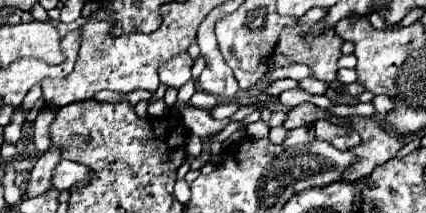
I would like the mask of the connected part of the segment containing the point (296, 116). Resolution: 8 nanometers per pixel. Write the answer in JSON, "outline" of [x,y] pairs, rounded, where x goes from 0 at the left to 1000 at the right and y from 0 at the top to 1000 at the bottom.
{"outline":[[[711,484],[711,493],[688,502],[688,512],[674,531],[674,559],[669,559],[664,587],[669,587],[674,606],[692,606],[692,596],[735,577],[739,559],[777,559],[779,549],[782,545],[770,535],[768,521],[739,502],[735,484]]]}

